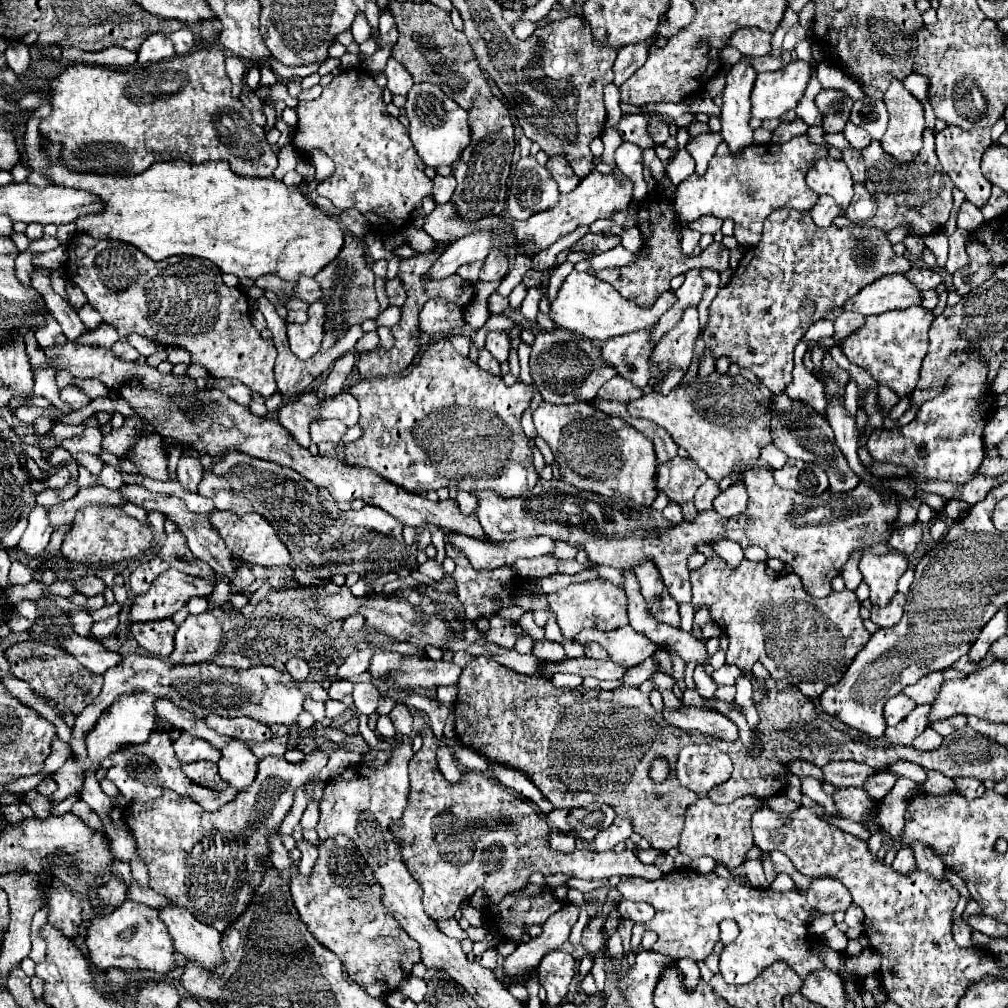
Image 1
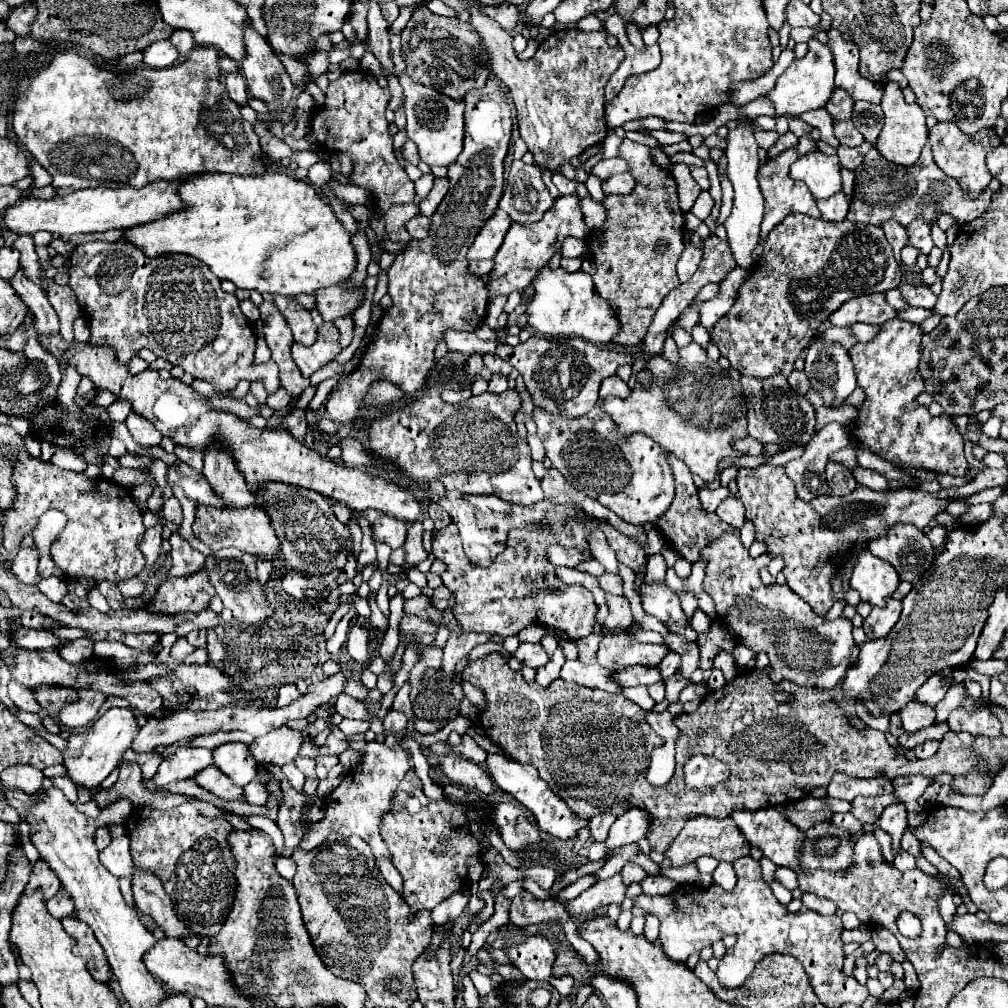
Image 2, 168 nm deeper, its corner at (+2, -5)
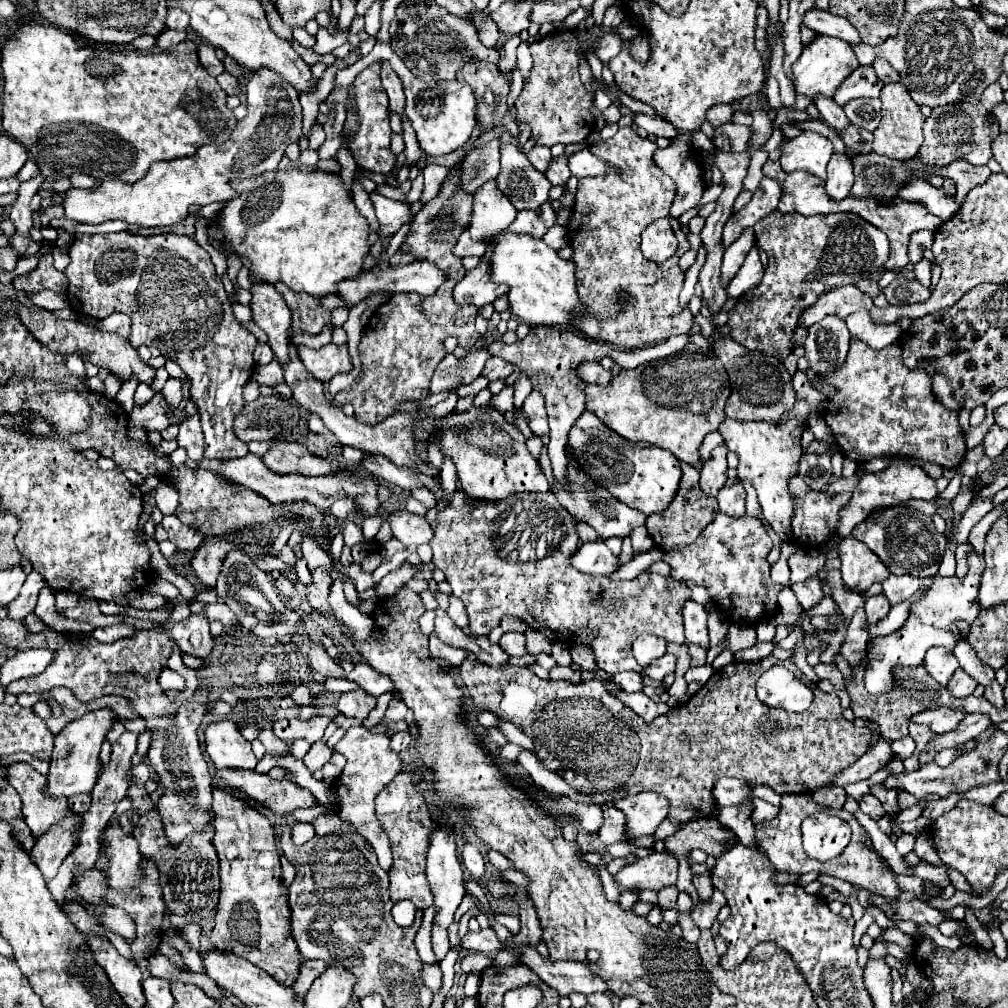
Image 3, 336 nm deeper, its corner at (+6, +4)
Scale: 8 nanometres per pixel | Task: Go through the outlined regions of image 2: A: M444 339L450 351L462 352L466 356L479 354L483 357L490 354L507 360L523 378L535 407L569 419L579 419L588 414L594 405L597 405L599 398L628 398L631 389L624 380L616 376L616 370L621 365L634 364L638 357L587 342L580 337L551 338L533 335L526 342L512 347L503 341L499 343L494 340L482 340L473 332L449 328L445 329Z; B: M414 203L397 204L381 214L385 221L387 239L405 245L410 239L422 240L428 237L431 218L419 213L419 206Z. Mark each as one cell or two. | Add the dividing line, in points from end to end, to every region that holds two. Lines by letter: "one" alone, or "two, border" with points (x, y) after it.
A: two, border (615, 375), (609, 375), (600, 382), (598, 388), (599, 397)
B: two, border (419, 213), (414, 215), (404, 225), (411, 238)

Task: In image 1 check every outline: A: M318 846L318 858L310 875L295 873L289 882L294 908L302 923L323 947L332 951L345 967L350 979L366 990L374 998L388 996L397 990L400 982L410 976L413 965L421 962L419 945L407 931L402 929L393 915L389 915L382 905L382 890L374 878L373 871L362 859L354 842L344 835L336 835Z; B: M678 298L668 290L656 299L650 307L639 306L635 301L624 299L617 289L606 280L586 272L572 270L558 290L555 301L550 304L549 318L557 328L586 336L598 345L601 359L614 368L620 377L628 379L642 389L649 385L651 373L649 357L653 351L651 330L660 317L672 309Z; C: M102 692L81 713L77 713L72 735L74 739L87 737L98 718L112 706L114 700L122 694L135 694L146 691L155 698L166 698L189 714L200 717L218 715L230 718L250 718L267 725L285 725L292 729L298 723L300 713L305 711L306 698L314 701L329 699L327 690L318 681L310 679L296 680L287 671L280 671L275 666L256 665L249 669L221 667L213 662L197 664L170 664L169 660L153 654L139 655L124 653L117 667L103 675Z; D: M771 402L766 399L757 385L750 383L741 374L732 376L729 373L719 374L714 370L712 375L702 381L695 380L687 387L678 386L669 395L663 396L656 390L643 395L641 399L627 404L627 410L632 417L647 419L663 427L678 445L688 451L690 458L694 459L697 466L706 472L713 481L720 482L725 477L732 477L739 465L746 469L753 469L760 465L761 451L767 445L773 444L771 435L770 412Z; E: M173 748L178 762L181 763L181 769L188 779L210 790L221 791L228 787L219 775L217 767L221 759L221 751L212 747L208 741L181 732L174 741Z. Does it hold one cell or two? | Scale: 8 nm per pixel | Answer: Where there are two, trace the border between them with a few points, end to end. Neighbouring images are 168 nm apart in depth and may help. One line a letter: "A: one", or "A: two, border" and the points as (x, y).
A: one
B: two, border (650, 330), (643, 329), (621, 334), (604, 340), (599, 344)
C: one
D: one
E: two, border (181, 764), (203, 760), (216, 764)

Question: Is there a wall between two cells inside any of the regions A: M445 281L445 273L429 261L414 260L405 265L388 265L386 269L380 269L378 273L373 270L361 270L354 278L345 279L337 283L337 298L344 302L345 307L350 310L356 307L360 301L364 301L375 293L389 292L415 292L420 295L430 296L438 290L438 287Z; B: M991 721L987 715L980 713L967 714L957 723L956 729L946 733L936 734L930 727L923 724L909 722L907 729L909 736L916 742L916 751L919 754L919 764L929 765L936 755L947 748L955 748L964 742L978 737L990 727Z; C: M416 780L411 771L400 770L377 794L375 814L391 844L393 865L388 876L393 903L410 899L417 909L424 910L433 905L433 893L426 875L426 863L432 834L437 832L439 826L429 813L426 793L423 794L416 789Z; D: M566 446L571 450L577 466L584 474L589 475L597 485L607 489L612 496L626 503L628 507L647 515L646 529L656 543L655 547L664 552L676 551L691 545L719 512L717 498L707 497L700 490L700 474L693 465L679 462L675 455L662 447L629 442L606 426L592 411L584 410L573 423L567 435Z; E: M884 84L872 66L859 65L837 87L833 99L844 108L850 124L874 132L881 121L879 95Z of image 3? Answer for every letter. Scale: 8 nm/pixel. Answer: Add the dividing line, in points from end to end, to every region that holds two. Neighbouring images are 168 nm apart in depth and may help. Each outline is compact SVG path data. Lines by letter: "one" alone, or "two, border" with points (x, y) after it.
A: one
B: two, border (936, 734), (927, 744), (918, 753)
C: one
D: two, border (680, 462), (681, 474), (679, 483), (671, 501), (660, 512), (652, 512), (647, 516)
E: two, border (878, 98), (858, 96), (852, 98), (843, 107)

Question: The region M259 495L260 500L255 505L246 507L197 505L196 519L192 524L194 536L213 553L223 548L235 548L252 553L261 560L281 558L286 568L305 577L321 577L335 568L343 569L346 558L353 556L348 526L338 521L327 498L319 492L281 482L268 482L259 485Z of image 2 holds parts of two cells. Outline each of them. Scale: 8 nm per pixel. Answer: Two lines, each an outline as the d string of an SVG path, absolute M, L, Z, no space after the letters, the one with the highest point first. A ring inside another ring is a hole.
M268 482L259 485L260 500L256 504L261 506L271 519L272 527L280 542L280 558L284 560L286 568L298 571L305 577L324 576L335 568L343 569L348 556L353 556L353 541L350 530L336 518L327 498L319 492L288 485L281 482Z
M257 504L246 507L214 508L197 505L195 522L192 524L194 536L204 542L212 552L223 548L235 548L241 552L255 555L257 559L271 560L280 558L280 542L272 527L271 519Z

